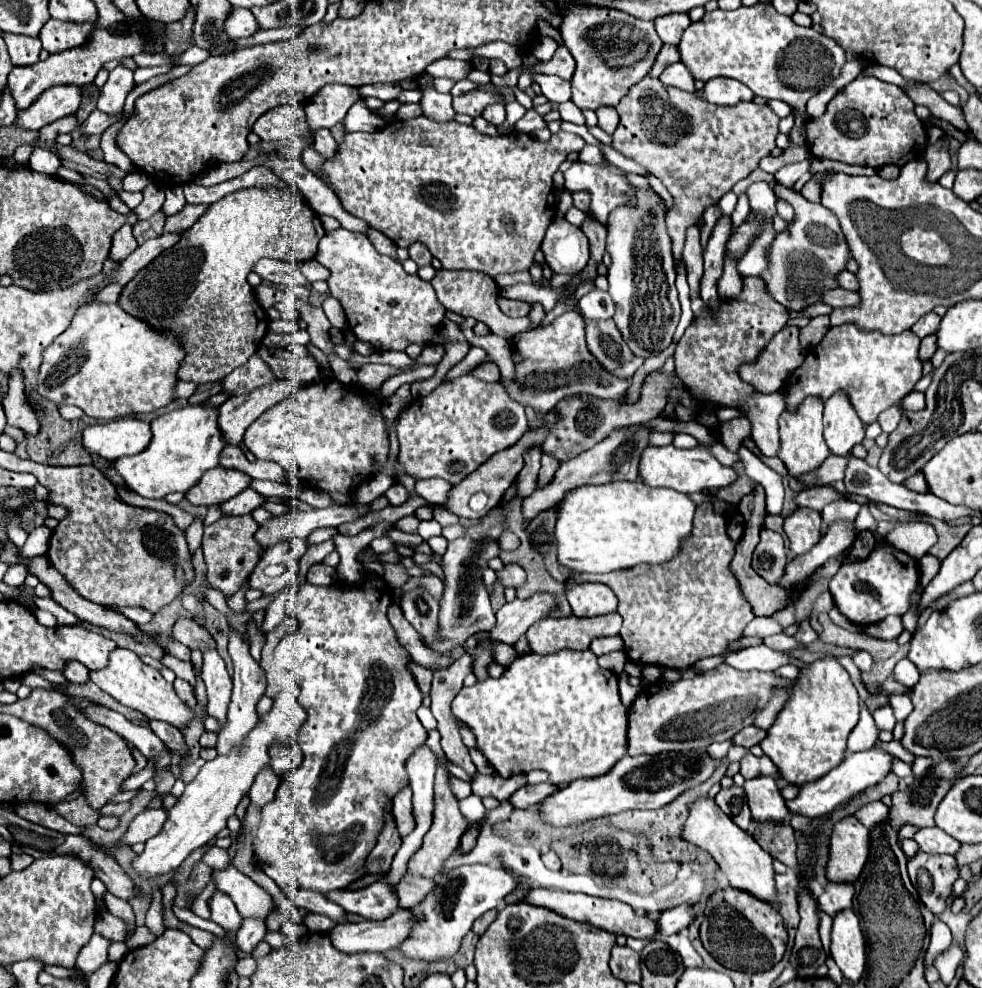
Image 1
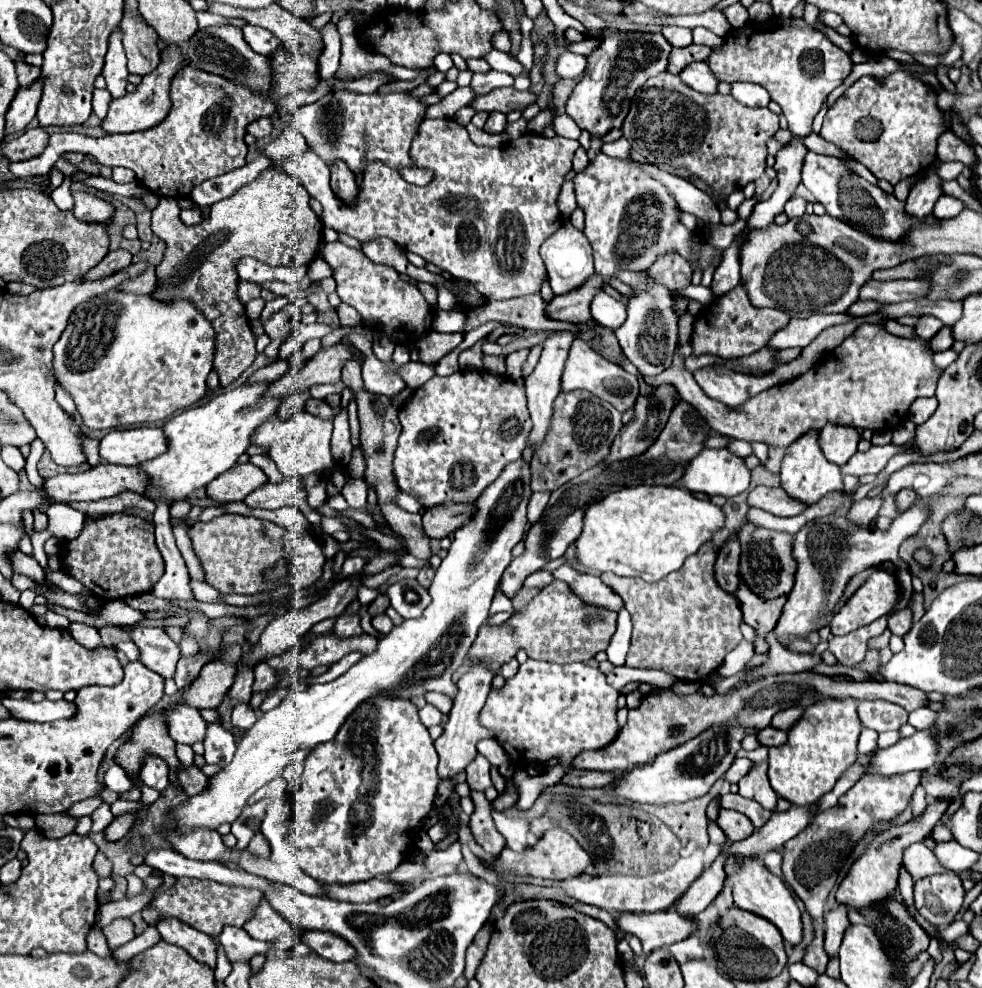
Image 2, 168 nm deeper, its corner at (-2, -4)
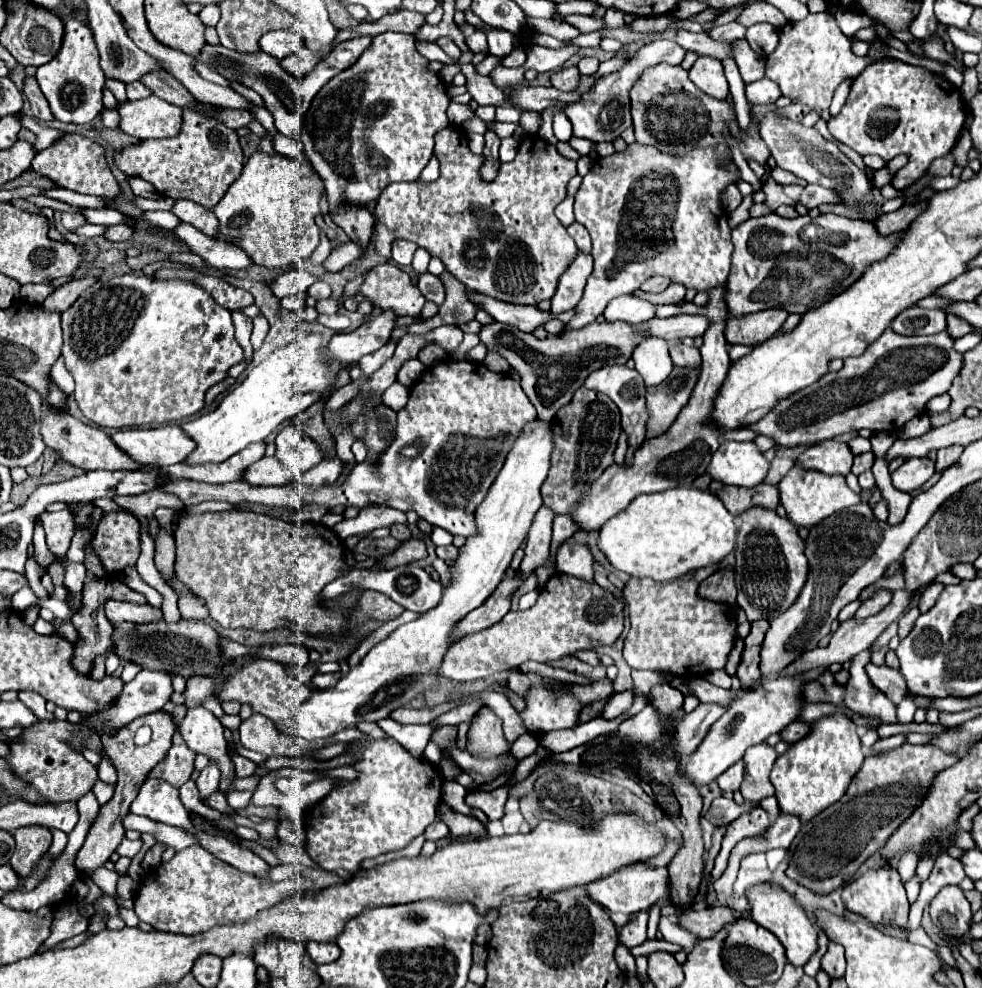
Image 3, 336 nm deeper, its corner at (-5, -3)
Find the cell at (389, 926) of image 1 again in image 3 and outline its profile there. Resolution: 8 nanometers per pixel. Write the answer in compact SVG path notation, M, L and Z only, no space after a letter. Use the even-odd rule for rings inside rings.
M309 943L307 953L315 965L325 965L339 959L339 947L335 943Z

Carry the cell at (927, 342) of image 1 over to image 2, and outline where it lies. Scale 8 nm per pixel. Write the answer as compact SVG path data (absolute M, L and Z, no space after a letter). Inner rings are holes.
M944 326L932 340L930 340L930 348L932 352L942 352L942 350L948 350L952 348L952 328L950 326Z

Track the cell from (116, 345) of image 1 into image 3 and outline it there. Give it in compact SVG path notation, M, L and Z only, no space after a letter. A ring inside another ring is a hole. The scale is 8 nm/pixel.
M129 273L109 281L97 281L61 313L61 327L61 355L75 379L73 397L81 413L99 427L165 425L191 417L203 409L207 389L223 381L229 369L243 361L243 349L233 337L231 311L219 307L207 291L187 279L157 281Z

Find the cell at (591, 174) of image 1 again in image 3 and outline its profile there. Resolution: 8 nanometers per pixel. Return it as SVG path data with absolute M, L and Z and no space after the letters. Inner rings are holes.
M637 141L621 153L597 159L597 165L583 177L581 187L575 193L575 221L581 223L593 239L591 255L595 267L587 281L583 299L577 305L579 311L567 323L567 331L593 323L611 299L637 291L641 283L653 275L669 277L671 283L681 283L697 293L725 283L731 267L733 243L727 215L721 211L721 193L727 185L737 183L737 175L723 169L729 159L731 153L723 143L717 143L715 147L695 147L695 151L679 155Z

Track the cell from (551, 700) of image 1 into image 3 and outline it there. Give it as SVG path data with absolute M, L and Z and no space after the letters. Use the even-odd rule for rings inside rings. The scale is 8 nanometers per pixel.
M535 675L535 681L533 681L533 685L529 689L529 695L527 695L527 707L521 713L525 729L529 733L547 733L547 731L553 731L553 729L569 729L569 727L577 725L577 717L579 717L581 705L579 705L579 701L571 693L565 691L563 683L559 683L559 685L563 689L563 695L555 699L553 697L553 687L545 685L545 677Z

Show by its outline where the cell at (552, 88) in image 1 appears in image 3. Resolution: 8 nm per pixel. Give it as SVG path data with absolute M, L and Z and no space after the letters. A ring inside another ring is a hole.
M477 31L477 35L465 37L465 45L467 45L473 53L477 53L477 51L487 51L487 37Z

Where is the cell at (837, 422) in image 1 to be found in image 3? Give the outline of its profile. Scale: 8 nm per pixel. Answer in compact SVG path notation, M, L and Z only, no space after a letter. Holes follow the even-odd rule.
M833 439L811 445L797 457L799 467L815 469L825 475L847 475L853 465L853 455L847 443L837 443Z

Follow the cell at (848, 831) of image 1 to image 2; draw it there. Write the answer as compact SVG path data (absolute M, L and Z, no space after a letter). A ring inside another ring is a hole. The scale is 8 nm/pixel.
M934 800L926 806L924 814L912 818L906 824L894 824L888 830L876 834L876 838L866 846L864 854L860 858L856 858L856 862L852 864L852 868L848 870L846 878L842 880L842 884L836 890L836 900L850 906L850 908L866 908L870 904L878 904L878 902L886 902L892 892L896 892L896 884L898 884L898 868L902 864L902 850L906 846L910 846L912 842L920 842L924 840L924 836L930 834L930 830L934 828L936 822L940 822L940 818L944 816L944 812L948 810L950 800Z

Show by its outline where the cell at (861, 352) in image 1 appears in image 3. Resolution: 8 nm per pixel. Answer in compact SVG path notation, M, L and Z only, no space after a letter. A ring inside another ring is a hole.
M889 327L883 335L867 347L859 357L845 359L845 365L837 373L823 375L817 383L797 391L789 399L781 401L773 411L769 411L761 421L751 425L759 435L773 437L783 449L819 443L841 433L851 433L859 429L879 431L899 431L915 415L925 413L925 405L931 397L949 391L953 379L963 367L963 355L955 351L951 335L947 331L929 337L903 337L895 335ZM845 391L849 399L861 399L845 407ZM879 391L883 391L879 395ZM875 393L873 399L867 399Z

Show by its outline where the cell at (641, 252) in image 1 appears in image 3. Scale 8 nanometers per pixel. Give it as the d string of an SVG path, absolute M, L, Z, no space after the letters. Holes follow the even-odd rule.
M649 337L641 341L633 351L633 361L647 387L663 383L663 379L667 379L673 369L667 341L659 337Z

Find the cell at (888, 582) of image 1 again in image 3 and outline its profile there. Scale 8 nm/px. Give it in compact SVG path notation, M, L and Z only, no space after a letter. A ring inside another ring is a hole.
M881 589L881 591L877 591L871 599L863 601L863 605L857 609L855 617L865 619L865 617L871 617L871 615L877 615L883 607L887 607L889 601L891 601L891 593L885 591L885 589Z

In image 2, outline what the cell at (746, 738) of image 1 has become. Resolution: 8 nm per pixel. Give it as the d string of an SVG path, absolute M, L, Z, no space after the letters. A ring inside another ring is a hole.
M768 726L768 728L760 730L760 732L756 734L756 738L758 738L758 742L760 742L762 746L768 746L768 748L770 748L770 746L782 746L788 736L786 736L786 732L780 732L780 730Z

